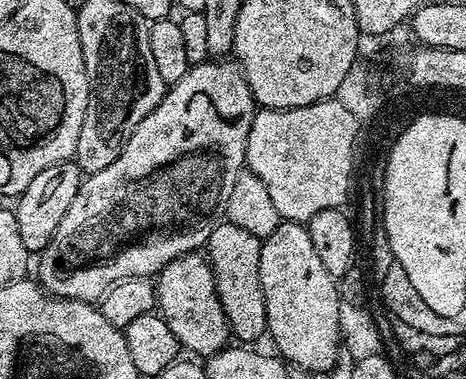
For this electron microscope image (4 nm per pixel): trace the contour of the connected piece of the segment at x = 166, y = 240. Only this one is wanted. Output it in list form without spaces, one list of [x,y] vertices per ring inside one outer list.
[[[209,60],[189,68],[186,76],[182,76],[182,80],[178,80],[174,85],[165,89],[164,99],[156,105],[154,112],[147,114],[138,124],[138,128],[134,128],[134,132],[122,148],[118,160],[114,160],[114,164],[106,164],[106,168],[102,168],[102,172],[94,172],[81,181],[78,196],[74,196],[70,208],[66,208],[66,216],[62,216],[62,224],[58,224],[50,244],[46,244],[46,248],[39,251],[40,275],[38,275],[38,281],[40,285],[54,298],[69,298],[96,304],[114,284],[127,278],[152,278],[159,275],[161,268],[170,264],[175,258],[199,251],[207,243],[212,229],[218,225],[218,215],[223,211],[226,200],[230,196],[230,188],[234,188],[234,180],[238,180],[241,170],[245,169],[246,140],[257,109],[254,96],[250,92],[250,84],[245,80],[244,73],[240,71],[239,65],[235,61]]]

